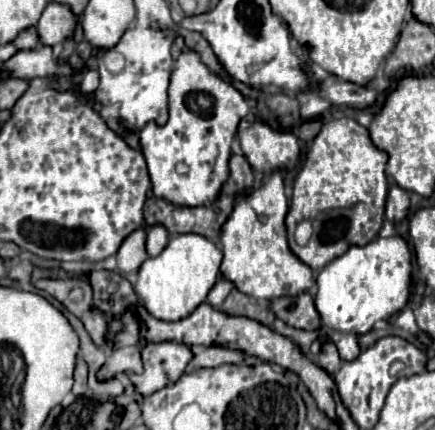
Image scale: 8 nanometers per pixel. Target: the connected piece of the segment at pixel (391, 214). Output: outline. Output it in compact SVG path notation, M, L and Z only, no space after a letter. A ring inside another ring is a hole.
M390 185L388 199L386 199L386 217L390 221L398 223L398 221L402 221L408 215L408 207L410 207L408 191L404 191L398 185Z

